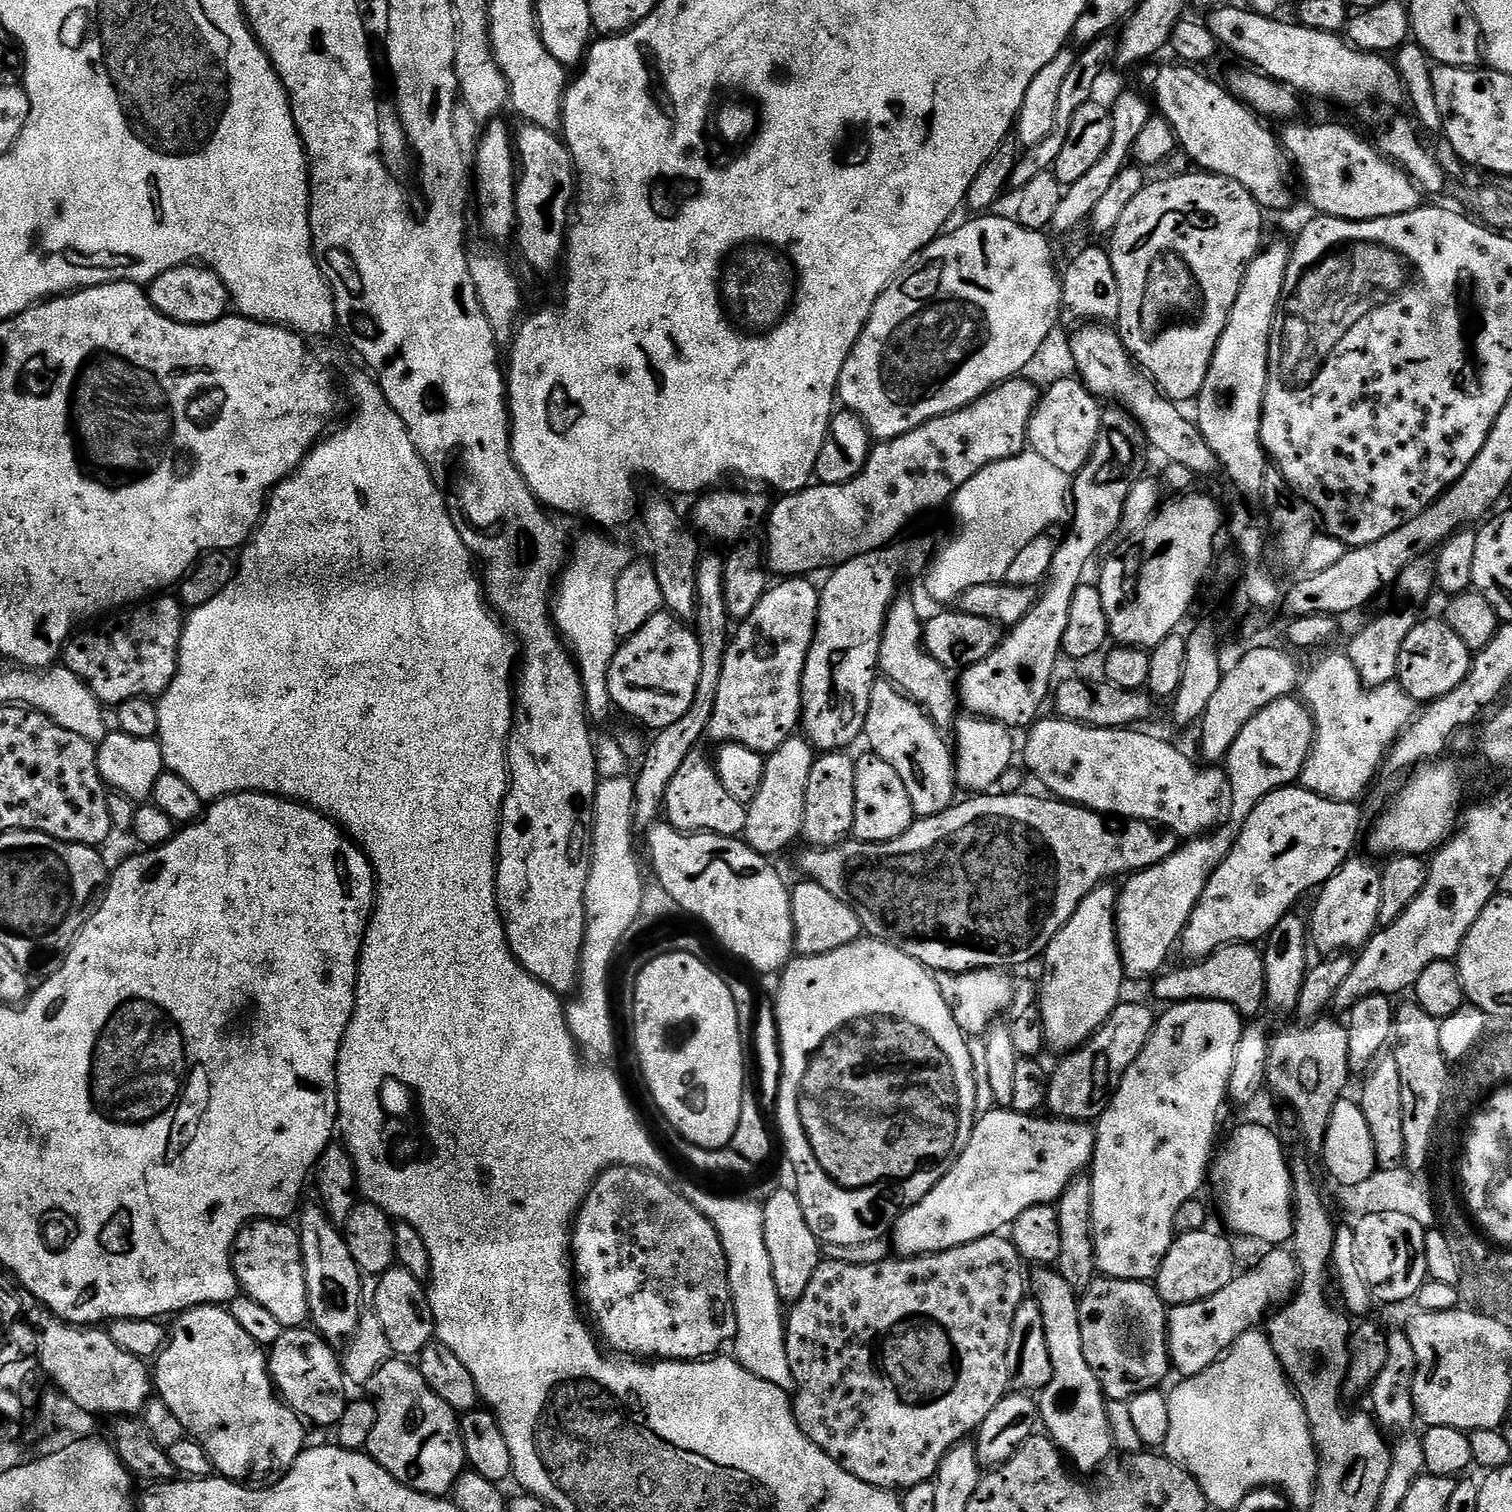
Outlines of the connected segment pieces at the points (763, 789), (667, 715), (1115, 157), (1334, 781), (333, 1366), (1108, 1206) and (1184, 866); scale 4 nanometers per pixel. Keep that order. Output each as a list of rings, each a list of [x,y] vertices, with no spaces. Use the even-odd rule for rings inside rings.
[[[800,734],[789,735],[773,752],[767,753],[760,784],[744,810],[742,839],[758,854],[772,858],[800,836],[806,778],[814,759],[814,749]],[[797,735],[797,736],[796,736]]]
[[[667,610],[653,613],[639,630],[617,647],[606,669],[606,683],[612,704],[651,730],[659,730],[676,722],[689,709],[696,693],[700,677],[700,643],[696,640],[695,631],[684,624],[687,623]]]
[[[1136,92],[1122,93],[1113,104],[1110,104],[1110,111],[1112,113],[1112,133],[1108,139],[1108,148],[1102,154],[1102,158],[1098,158],[1098,162],[1094,162],[1094,166],[1090,166],[1090,170],[1086,170],[1086,174],[1082,174],[1082,178],[1078,178],[1078,182],[1067,185],[1063,189],[1050,221],[1050,232],[1053,237],[1055,237],[1054,235],[1064,236],[1067,232],[1074,231],[1083,220],[1085,223],[1091,217],[1094,206],[1102,200],[1102,194],[1106,194],[1106,190],[1110,190],[1114,178],[1129,163],[1138,133],[1150,119],[1147,102]]]
[[[1344,654],[1322,657],[1309,672],[1307,669],[1303,673],[1302,680],[1298,696],[1304,707],[1310,710],[1314,735],[1308,756],[1304,759],[1304,768],[1298,777],[1299,787],[1327,800],[1355,801],[1357,799],[1355,796],[1367,786],[1380,764],[1382,766],[1385,750],[1391,745],[1397,732],[1405,727],[1406,721],[1413,715],[1414,701],[1396,682],[1383,684],[1377,688],[1365,686],[1357,678],[1352,664]]]
[[[308,1326],[281,1331],[277,1340],[267,1349],[268,1375],[280,1397],[301,1421],[334,1426],[346,1411],[344,1382],[346,1375],[341,1357],[331,1343]]]
[[[1182,1000],[1173,1003],[1164,1013],[1155,1017],[1152,1032],[1146,1038],[1140,1053],[1134,1056],[1126,1067],[1119,1073],[1120,1085],[1115,1085],[1114,1091],[1107,1097],[1100,1121],[1094,1124],[1096,1145],[1092,1151],[1090,1161],[1090,1216],[1092,1227],[1092,1257],[1096,1260],[1096,1272],[1101,1277],[1110,1280],[1143,1280],[1151,1281],[1156,1271],[1160,1269],[1160,1260],[1168,1250],[1174,1236],[1176,1211],[1183,1200],[1195,1197],[1196,1192],[1206,1184],[1206,1171],[1210,1166],[1210,1152],[1208,1147],[1216,1134],[1216,1119],[1220,1116],[1220,1103],[1228,1096],[1228,1079],[1230,1070],[1234,1066],[1234,1050],[1238,1046],[1238,1038],[1242,1031],[1242,1017],[1235,1008],[1217,1000]]]
[[[1208,837],[1189,839],[1173,850],[1164,860],[1149,868],[1131,873],[1123,881],[1114,905],[1116,944],[1120,947],[1120,962],[1129,981],[1155,977],[1168,960],[1168,951],[1180,937],[1192,908],[1204,889],[1204,883],[1220,863],[1222,848]]]

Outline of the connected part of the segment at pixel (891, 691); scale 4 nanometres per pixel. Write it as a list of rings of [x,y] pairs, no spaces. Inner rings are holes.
[[[883,678],[873,679],[868,692],[868,707],[862,713],[862,736],[868,739],[872,747],[869,749],[880,756],[882,762],[890,762],[890,766],[894,766],[894,774],[902,778],[902,786],[917,817],[938,814],[951,808],[957,799],[954,756],[949,745],[948,748],[944,745],[940,732],[927,712],[908,699],[895,684]]]

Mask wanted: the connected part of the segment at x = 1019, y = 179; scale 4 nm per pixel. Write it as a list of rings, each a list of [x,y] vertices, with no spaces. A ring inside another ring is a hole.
[[[1105,34],[1097,38],[1094,43],[1087,45],[1077,55],[1074,66],[1070,66],[1070,74],[1066,74],[1066,78],[1062,82],[1062,86],[1058,93],[1058,110],[1056,111],[1056,125],[1051,134],[1041,141],[1035,147],[1029,147],[1016,164],[1016,169],[1011,169],[1010,184],[1012,188],[1020,188],[1026,182],[1030,182],[1030,178],[1034,178],[1039,172],[1051,169],[1056,163],[1058,150],[1062,146],[1062,142],[1068,133],[1068,121],[1072,119],[1072,115],[1082,106],[1086,106],[1093,99],[1092,91],[1096,88],[1096,79],[1100,76],[1100,71],[1104,68],[1104,60],[1111,59],[1114,52],[1114,40],[1111,35]]]

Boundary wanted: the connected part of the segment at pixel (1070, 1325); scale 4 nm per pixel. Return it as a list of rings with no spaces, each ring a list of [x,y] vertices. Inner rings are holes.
[[[1036,1266],[1031,1271],[1030,1296],[1040,1305],[1042,1326],[1046,1326],[1046,1346],[1050,1350],[1052,1363],[1052,1376],[1038,1392],[1039,1423],[1044,1423],[1043,1431],[1073,1465],[1076,1463],[1081,1468],[1081,1473],[1091,1468],[1099,1469],[1113,1455],[1112,1436],[1108,1433],[1108,1420],[1104,1417],[1106,1397],[1086,1362],[1086,1354],[1082,1354],[1077,1289],[1062,1278],[1055,1267]]]

